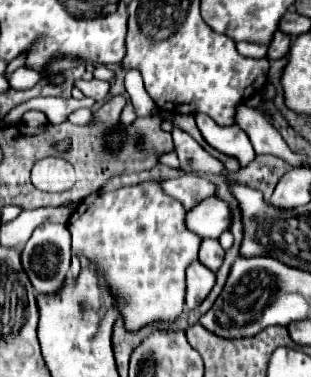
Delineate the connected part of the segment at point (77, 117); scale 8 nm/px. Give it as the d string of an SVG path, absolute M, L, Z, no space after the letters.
M80 108L80 110L74 110L74 112L68 116L68 120L70 120L72 124L88 124L88 122L92 120L92 112L90 112L88 108Z

